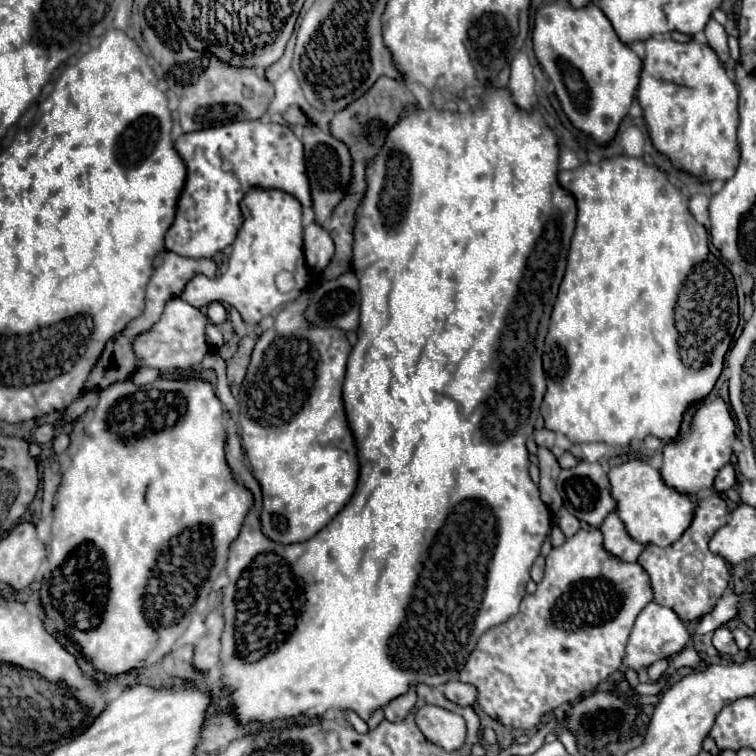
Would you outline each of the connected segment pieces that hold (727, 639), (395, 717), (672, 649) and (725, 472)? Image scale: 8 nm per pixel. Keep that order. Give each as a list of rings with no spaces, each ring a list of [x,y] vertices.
[[[721,626],[721,628],[715,630],[715,634],[713,634],[713,646],[719,650],[719,654],[735,656],[739,652],[739,648],[737,648],[737,644],[733,640],[733,634],[725,626]]]
[[[411,684],[411,688],[403,696],[397,696],[387,706],[383,706],[385,718],[389,722],[401,722],[409,714],[409,710],[415,706],[415,700],[417,700],[417,694],[415,694],[415,686]]]
[[[649,602],[635,620],[635,626],[633,626],[629,642],[627,642],[627,652],[625,652],[625,658],[621,664],[621,672],[625,668],[641,670],[641,668],[651,666],[657,660],[665,660],[665,658],[681,652],[687,642],[689,642],[689,632],[685,628],[685,624],[679,620],[679,616],[667,606]]]
[[[727,464],[727,466],[723,466],[723,468],[719,470],[719,474],[717,474],[715,482],[713,482],[713,488],[715,488],[717,492],[725,492],[725,490],[729,490],[731,486],[735,486],[735,470],[733,470],[731,464]]]

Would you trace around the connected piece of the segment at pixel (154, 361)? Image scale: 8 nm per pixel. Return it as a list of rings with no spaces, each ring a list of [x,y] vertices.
[[[171,298],[165,304],[165,312],[161,320],[149,332],[137,336],[135,340],[133,348],[139,358],[139,368],[151,366],[157,370],[171,370],[171,368],[181,368],[201,362],[209,350],[205,342],[205,324],[207,324],[207,316],[203,316],[201,310],[197,310],[195,306],[187,304],[181,298]]]

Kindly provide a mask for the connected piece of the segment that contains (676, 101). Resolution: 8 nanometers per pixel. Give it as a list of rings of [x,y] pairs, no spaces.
[[[653,37],[644,43],[646,56],[637,98],[641,102],[653,146],[667,154],[675,166],[691,172],[693,176],[729,180],[739,162],[737,84],[727,76],[727,70],[711,46],[699,38],[675,42],[671,38],[659,40]]]

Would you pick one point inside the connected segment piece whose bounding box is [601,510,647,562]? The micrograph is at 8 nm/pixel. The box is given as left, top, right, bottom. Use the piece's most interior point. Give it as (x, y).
(617, 540)

